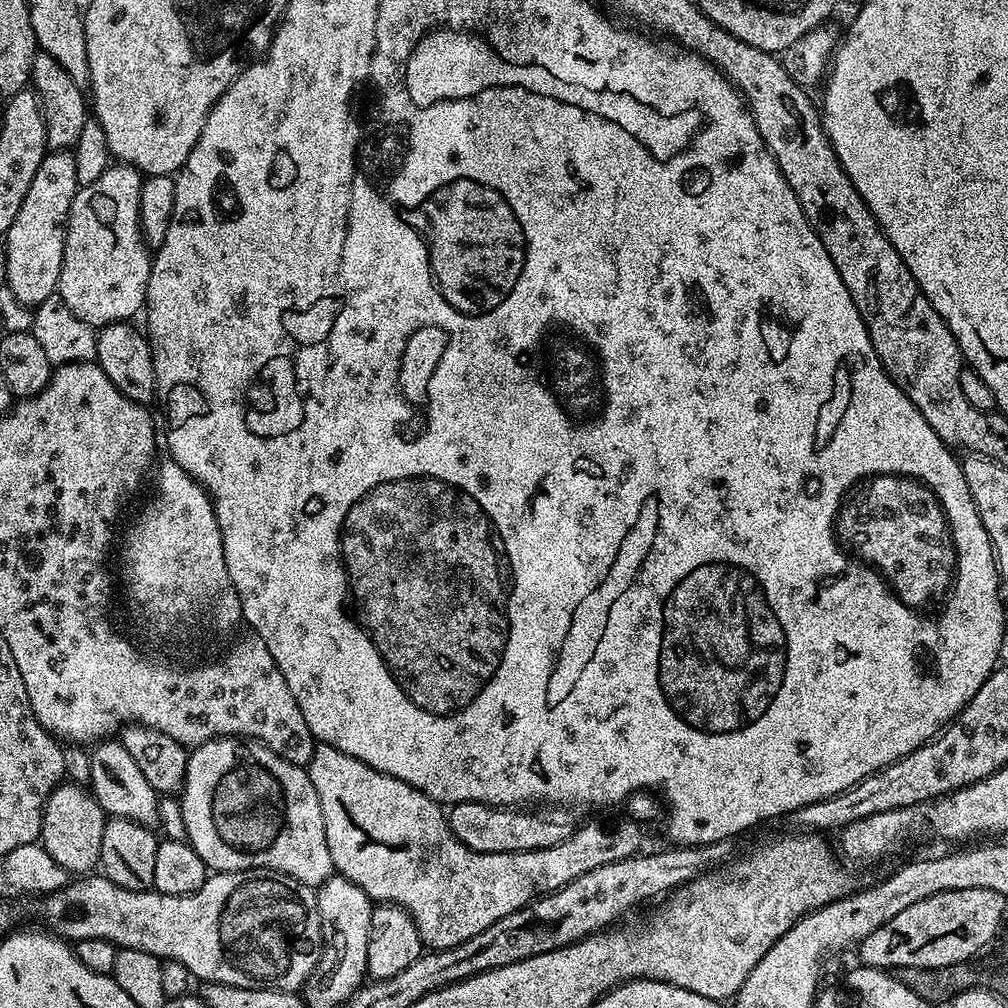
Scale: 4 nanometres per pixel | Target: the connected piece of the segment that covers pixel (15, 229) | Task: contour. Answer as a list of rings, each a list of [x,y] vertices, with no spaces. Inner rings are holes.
[[[52,150],[44,155],[38,174],[34,174],[34,182],[30,182],[30,190],[26,190],[26,198],[22,198],[22,210],[18,210],[18,218],[14,218],[2,240],[6,246],[6,286],[18,302],[37,306],[57,291],[64,253],[64,229],[68,227],[70,206],[79,187],[76,157],[71,151]]]

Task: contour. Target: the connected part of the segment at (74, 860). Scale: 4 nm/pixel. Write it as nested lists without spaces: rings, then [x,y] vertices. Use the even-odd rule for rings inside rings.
[[[61,782],[48,796],[39,843],[43,844],[46,854],[50,854],[50,858],[69,874],[88,874],[100,863],[105,823],[106,813],[87,787],[75,782]]]

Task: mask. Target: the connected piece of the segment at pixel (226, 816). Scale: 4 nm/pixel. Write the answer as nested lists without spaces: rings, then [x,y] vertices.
[[[222,736],[219,740],[207,740],[204,744],[195,745],[188,753],[188,765],[184,771],[184,787],[180,789],[178,799],[181,804],[182,819],[186,826],[187,843],[192,845],[198,858],[202,858],[205,868],[213,873],[269,868],[275,872],[286,874],[313,890],[319,888],[321,884],[325,884],[334,874],[330,846],[326,846],[326,830],[322,822],[322,806],[318,798],[318,790],[314,790],[314,782],[310,782],[307,767],[293,764],[291,760],[282,758],[274,750],[267,748],[265,744],[257,744],[256,741],[247,738]]]

